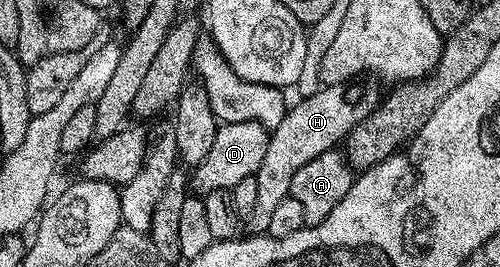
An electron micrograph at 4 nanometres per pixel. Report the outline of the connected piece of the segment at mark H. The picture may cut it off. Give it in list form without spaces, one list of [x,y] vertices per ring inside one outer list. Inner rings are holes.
[[[357,82],[328,83],[319,86],[319,91],[306,95],[298,104],[287,110],[284,121],[270,131],[268,149],[264,149],[264,161],[260,161],[260,169],[256,177],[256,205],[252,213],[244,221],[244,227],[250,235],[261,235],[266,232],[270,219],[280,206],[280,201],[290,198],[292,177],[308,161],[320,157],[320,153],[335,150],[345,140],[348,133],[378,108],[380,94],[377,82],[366,83],[357,87]],[[375,83],[375,84],[374,84]]]

